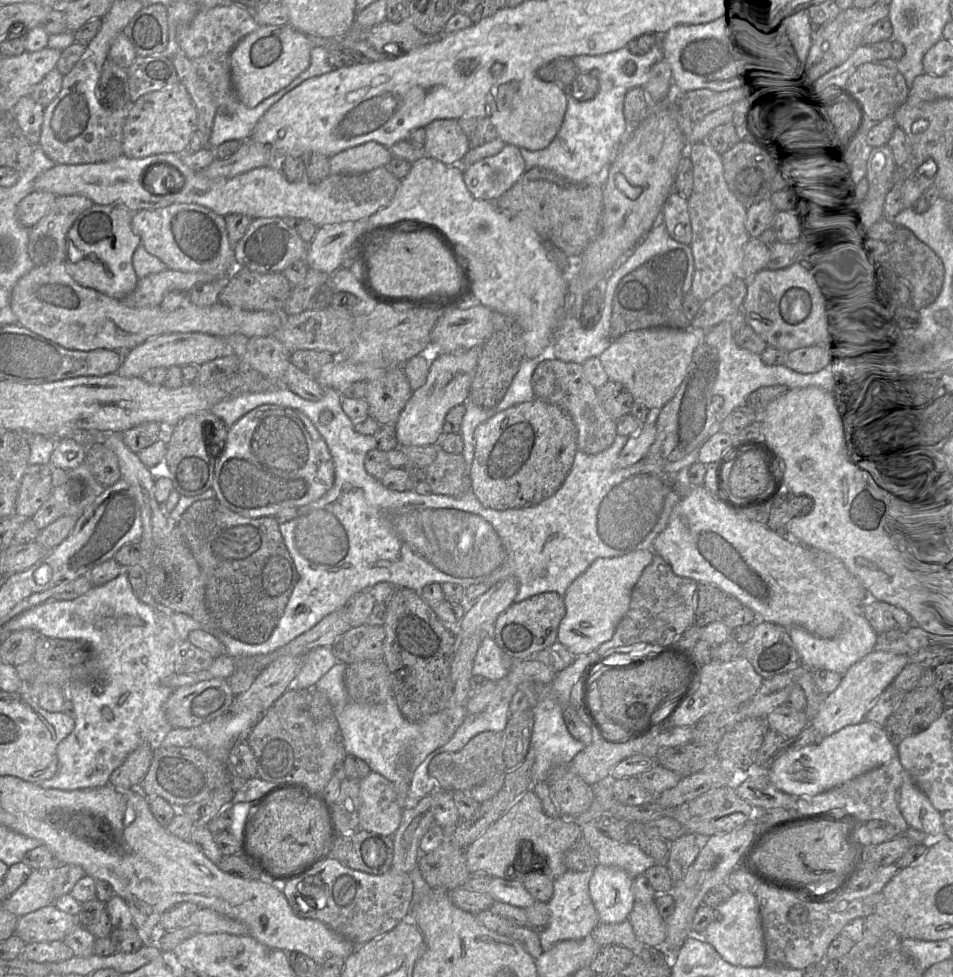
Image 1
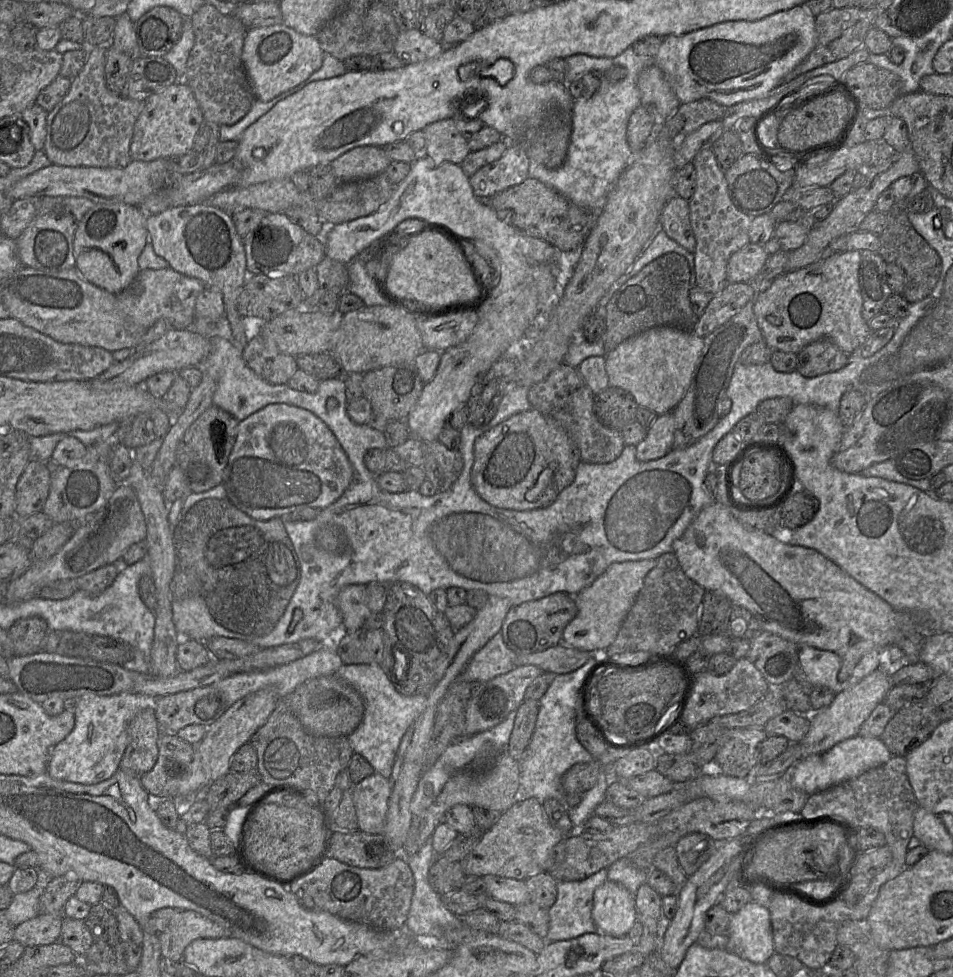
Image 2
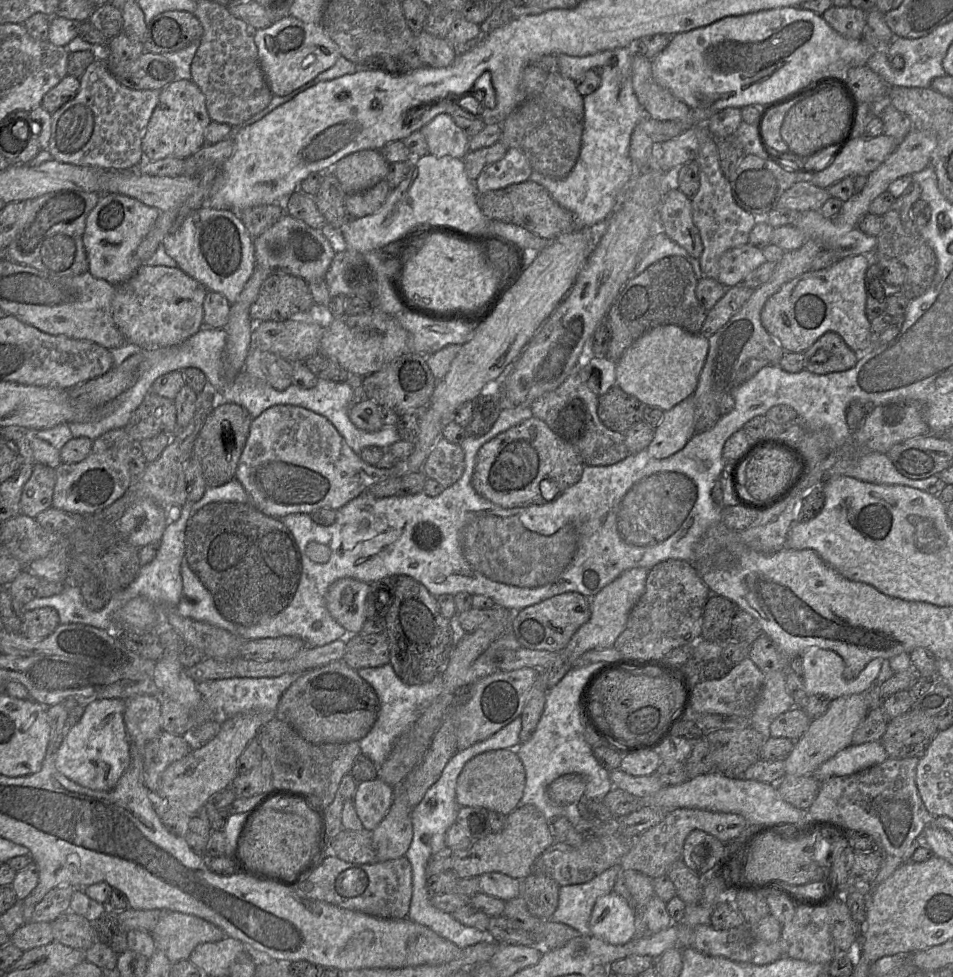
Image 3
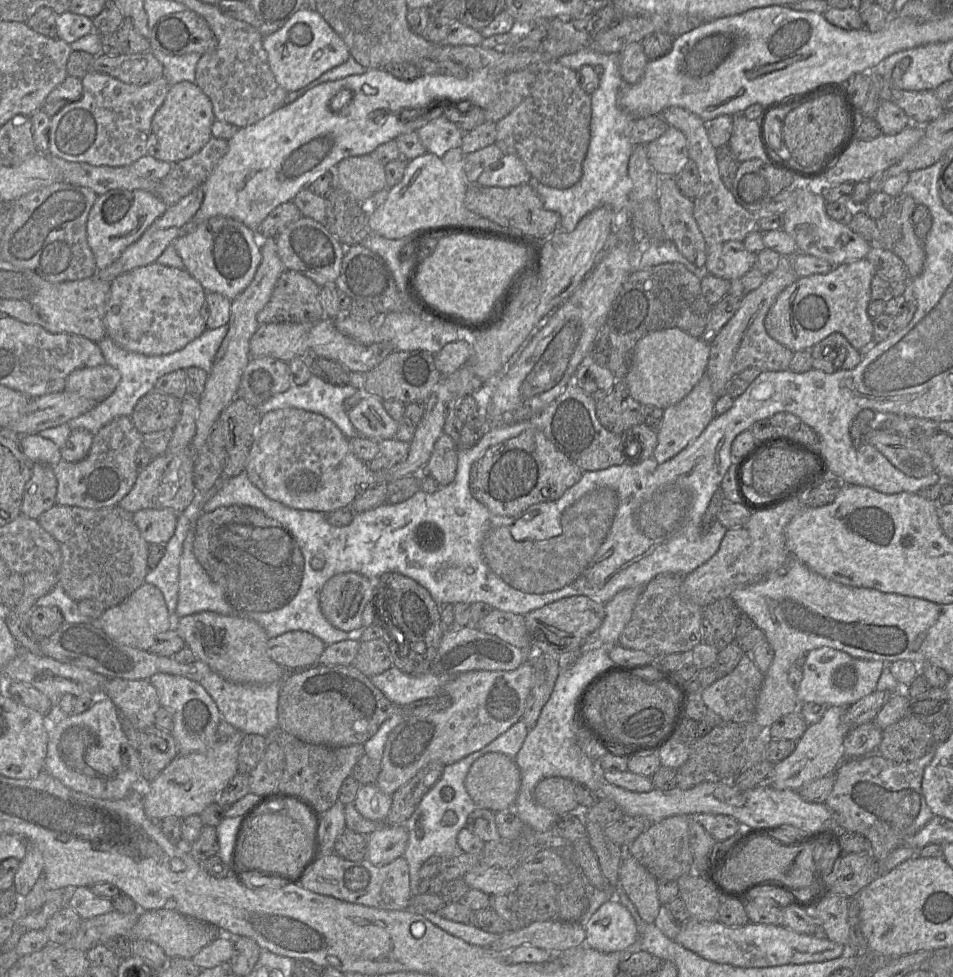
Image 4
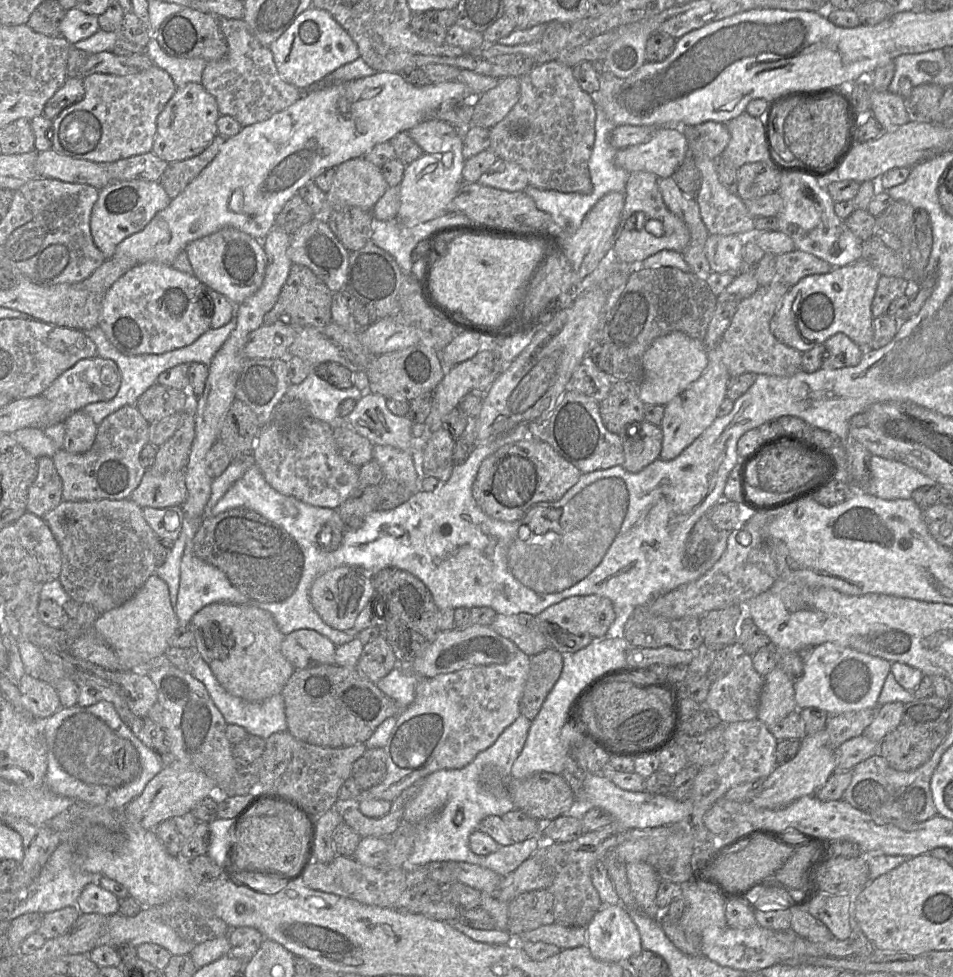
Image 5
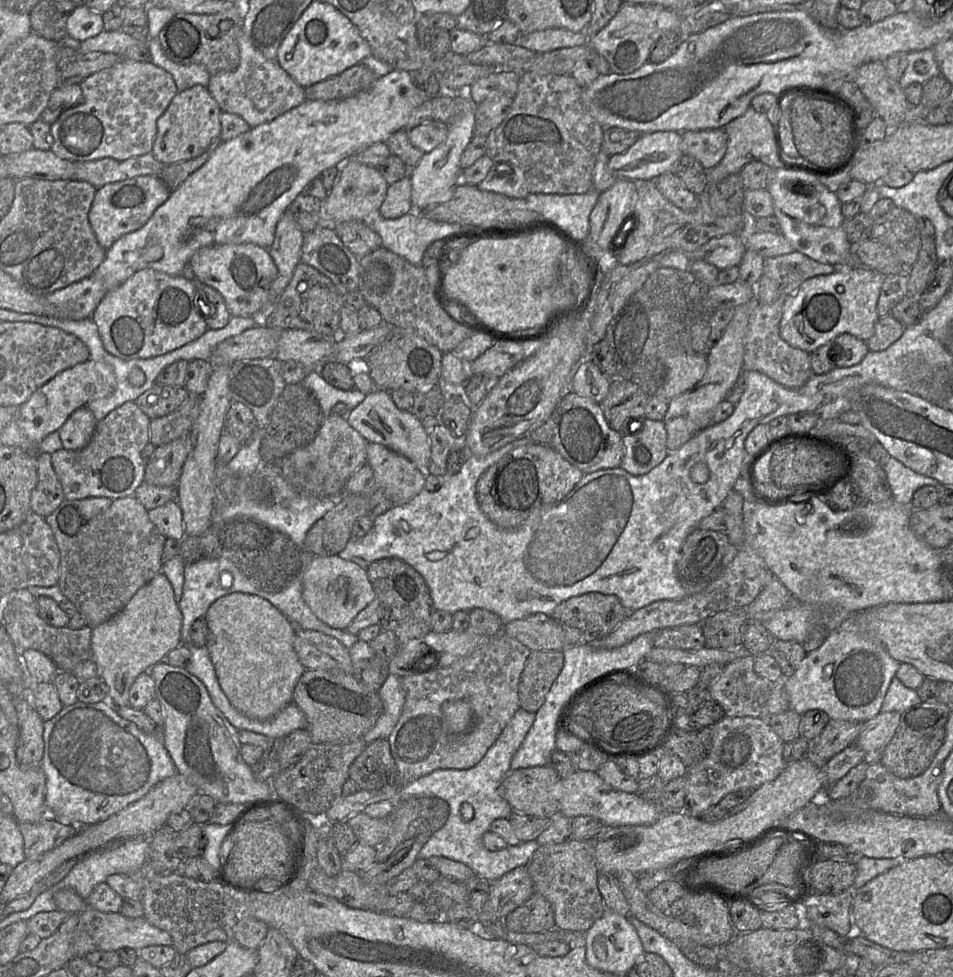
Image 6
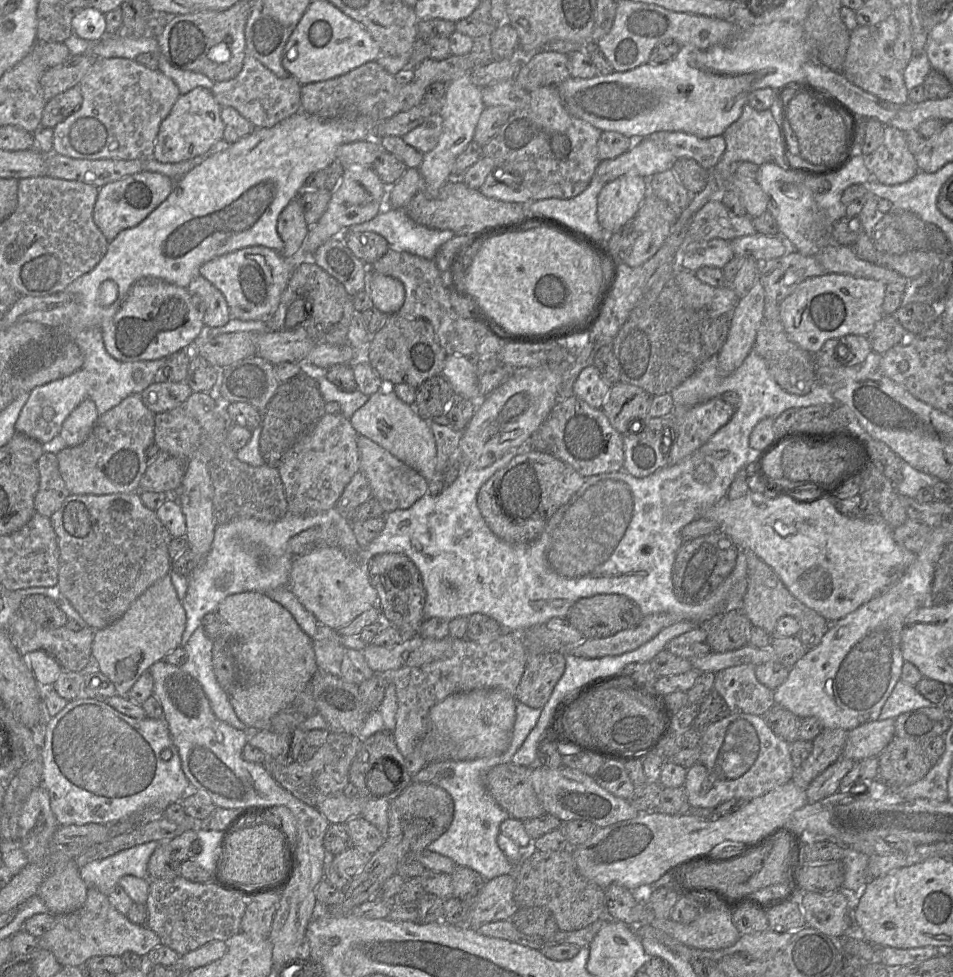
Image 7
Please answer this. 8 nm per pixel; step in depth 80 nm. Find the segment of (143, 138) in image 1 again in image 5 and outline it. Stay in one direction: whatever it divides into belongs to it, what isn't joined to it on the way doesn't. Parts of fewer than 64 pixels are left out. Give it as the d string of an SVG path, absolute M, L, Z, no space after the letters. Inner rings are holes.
M187 83L178 87L157 117L157 130L151 152L167 163L201 154L218 135L216 122L219 116L215 98L201 84Z

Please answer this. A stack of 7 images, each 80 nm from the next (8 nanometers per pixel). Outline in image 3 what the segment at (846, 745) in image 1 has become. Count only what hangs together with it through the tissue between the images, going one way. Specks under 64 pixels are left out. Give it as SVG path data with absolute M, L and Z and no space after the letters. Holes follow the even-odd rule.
M880 741L849 745L822 763L812 774L819 782L833 776L847 776L888 759Z

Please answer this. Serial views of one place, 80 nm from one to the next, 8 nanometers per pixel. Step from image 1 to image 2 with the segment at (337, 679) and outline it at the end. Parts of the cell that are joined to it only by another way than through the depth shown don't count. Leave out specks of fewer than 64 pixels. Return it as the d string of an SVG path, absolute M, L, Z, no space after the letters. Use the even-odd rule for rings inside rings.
M342 665L335 673L362 697L364 717L347 740L355 754L363 756L383 777L390 779L403 736L427 707L427 695L405 696L394 687L380 665Z

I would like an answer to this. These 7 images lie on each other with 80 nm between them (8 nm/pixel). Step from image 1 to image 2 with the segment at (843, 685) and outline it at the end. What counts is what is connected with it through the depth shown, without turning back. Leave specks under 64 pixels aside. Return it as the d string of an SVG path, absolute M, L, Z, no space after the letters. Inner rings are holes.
M878 668L855 685L836 693L829 706L811 714L810 729L799 742L802 758L823 753L837 743L858 735L863 723L874 708L884 701L891 687L890 674Z

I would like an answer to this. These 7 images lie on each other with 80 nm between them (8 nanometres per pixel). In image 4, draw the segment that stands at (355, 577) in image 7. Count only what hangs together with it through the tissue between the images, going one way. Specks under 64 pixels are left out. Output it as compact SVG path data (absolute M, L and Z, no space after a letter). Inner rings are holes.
M356 572L338 573L323 585L320 608L330 624L344 631L360 629L365 606L374 592L374 580Z

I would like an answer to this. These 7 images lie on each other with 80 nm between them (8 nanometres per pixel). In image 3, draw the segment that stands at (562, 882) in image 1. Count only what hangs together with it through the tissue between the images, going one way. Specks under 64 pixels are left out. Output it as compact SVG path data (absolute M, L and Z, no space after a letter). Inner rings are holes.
M612 866L588 882L559 887L558 905L550 921L566 924L580 935L589 935L589 918L596 900L613 891L622 870Z

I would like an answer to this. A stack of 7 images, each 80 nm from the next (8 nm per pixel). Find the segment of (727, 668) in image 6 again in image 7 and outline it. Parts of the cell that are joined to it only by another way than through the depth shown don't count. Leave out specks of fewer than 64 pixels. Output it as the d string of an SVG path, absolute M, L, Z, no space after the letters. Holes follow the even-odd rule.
M742 664L715 673L713 689L726 701L730 713L763 717L775 704L772 690L757 680L755 666Z

